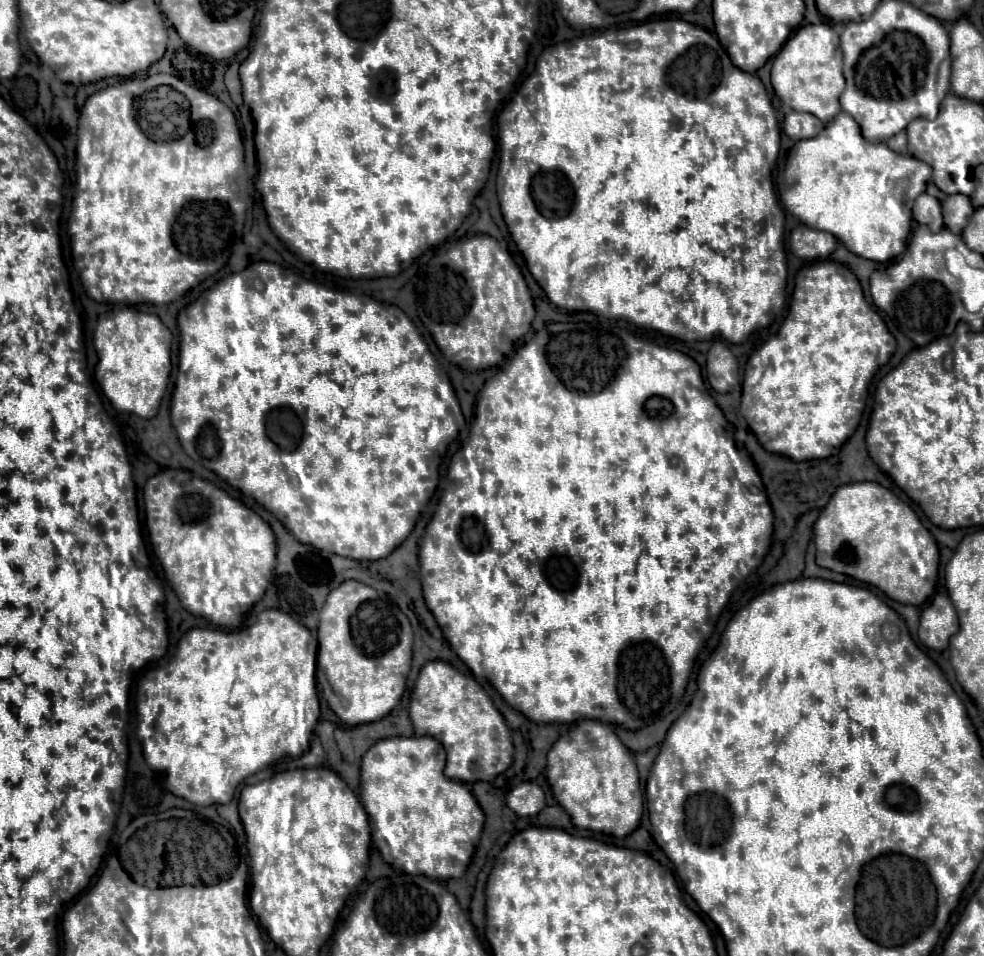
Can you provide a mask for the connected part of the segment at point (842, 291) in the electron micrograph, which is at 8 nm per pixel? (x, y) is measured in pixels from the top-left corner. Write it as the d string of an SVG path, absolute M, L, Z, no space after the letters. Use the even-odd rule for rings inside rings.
M836 261L812 263L796 275L794 295L780 331L748 360L740 413L766 451L780 453L796 461L826 459L840 449L858 427L867 389L876 369L886 365L894 351L896 339L886 329L882 317L866 303L856 275Z

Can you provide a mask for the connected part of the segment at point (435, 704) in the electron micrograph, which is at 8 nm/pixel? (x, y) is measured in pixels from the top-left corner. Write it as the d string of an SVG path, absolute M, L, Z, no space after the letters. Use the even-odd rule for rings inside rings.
M430 661L420 669L410 701L410 719L416 737L428 735L444 745L448 755L444 775L448 779L462 783L492 781L512 763L510 729L492 699L470 675L456 671L444 661Z

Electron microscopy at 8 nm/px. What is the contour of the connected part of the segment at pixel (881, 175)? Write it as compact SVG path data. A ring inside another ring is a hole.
M840 111L816 137L798 141L788 152L784 181L780 183L780 199L784 207L804 225L828 231L844 243L848 251L870 261L890 261L904 253L912 225L914 199L926 191L932 167L916 157L904 157L892 151L886 143L870 143L862 137L860 125Z

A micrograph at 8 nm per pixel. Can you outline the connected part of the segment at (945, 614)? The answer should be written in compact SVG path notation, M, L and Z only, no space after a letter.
M938 593L936 597L932 597L932 601L922 609L920 629L918 629L920 641L934 651L944 651L948 647L950 637L958 629L960 629L958 615L948 595Z

